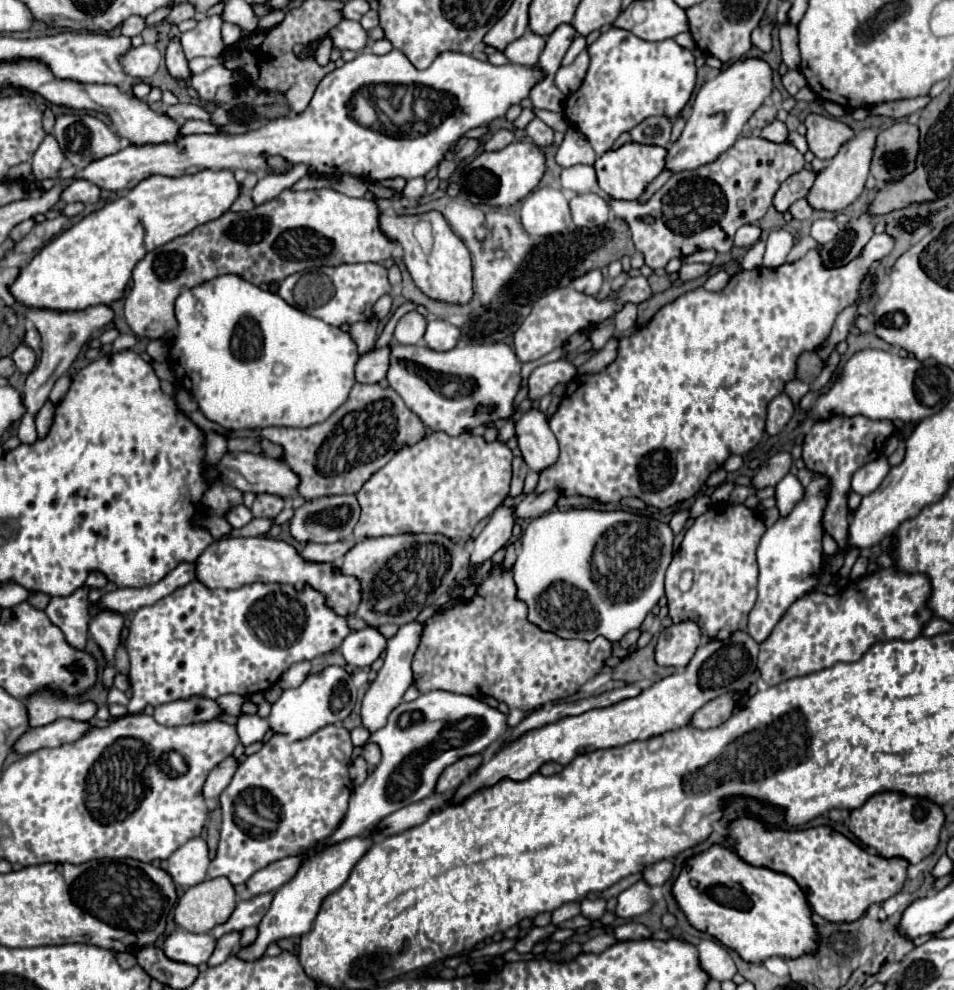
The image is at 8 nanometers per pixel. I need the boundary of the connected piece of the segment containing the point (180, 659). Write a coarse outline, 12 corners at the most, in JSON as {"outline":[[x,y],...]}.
{"outline":[[190,581],[132,617],[128,713],[338,649],[310,587]]}

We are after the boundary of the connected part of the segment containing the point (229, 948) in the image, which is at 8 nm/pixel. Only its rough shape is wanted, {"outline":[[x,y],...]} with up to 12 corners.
{"outline":[[240,931],[218,939],[208,965],[216,967],[238,947]]}

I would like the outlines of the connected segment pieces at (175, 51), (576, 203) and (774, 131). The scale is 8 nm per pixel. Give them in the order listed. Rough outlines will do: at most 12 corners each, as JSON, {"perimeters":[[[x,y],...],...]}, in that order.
{"perimeters":[[[178,37],[166,47],[166,67],[178,81],[190,77]],[[598,193],[574,195],[574,225],[598,227],[610,219],[610,207]],[[776,119],[760,131],[772,143],[784,143],[788,129]]]}

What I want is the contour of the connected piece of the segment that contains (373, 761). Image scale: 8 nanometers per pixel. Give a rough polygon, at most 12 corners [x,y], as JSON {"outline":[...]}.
{"outline":[[366,743],[362,757],[368,765],[380,763],[380,747]]}

